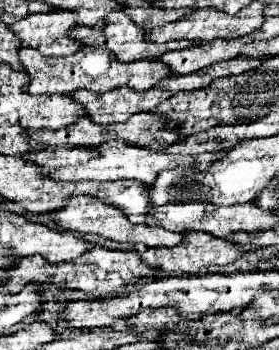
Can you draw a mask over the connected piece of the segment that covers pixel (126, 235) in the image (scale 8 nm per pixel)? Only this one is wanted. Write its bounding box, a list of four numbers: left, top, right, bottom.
[52,197,184,247]

